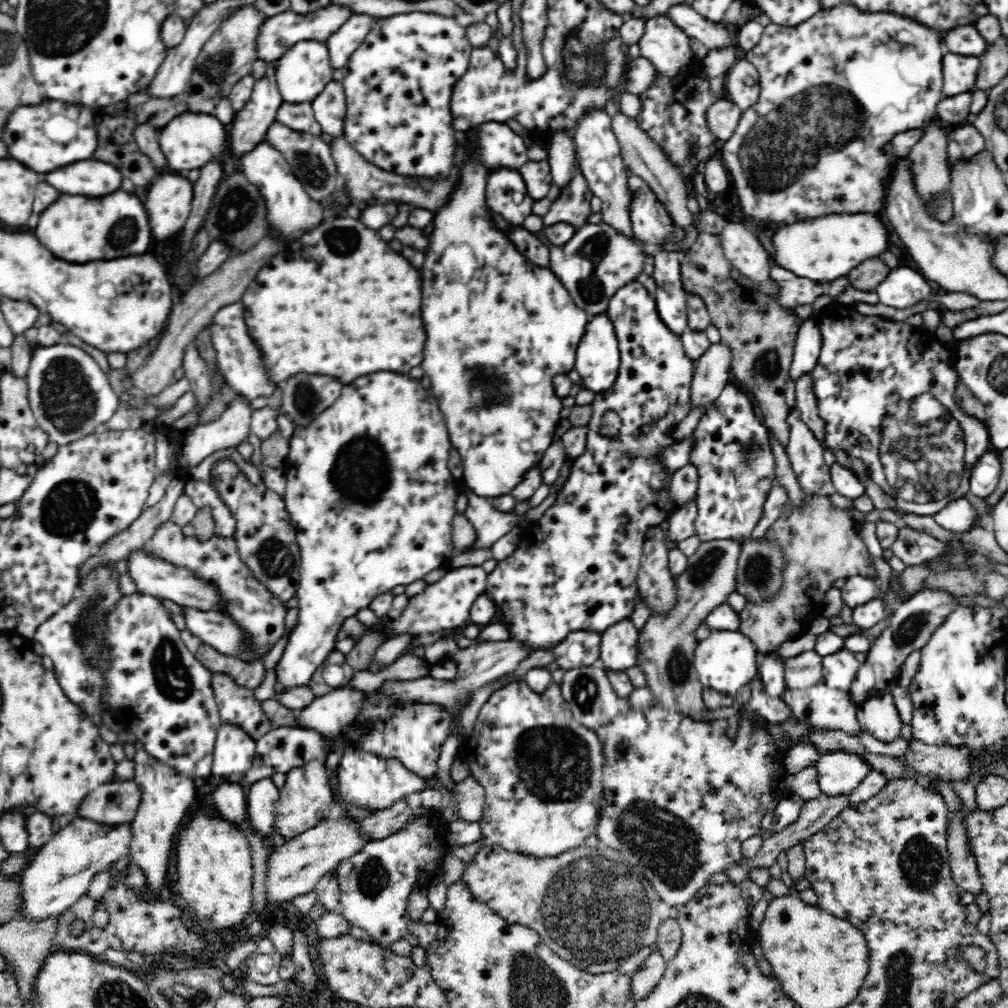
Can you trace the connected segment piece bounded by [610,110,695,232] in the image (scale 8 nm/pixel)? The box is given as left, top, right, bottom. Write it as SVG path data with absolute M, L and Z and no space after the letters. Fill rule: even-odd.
M616 112L613 116L610 116L610 125L612 125L612 132L616 135L616 141L618 141L618 147L620 147L620 157L622 157L622 163L630 174L634 174L642 178L649 188L654 192L657 200L663 204L665 210L669 213L672 221L682 227L685 232L693 226L694 216L688 209L689 200L689 186L683 182L683 176L678 165L672 165L669 160L668 153L664 153L662 147L658 146L658 143L652 141L633 118L626 116L624 113Z

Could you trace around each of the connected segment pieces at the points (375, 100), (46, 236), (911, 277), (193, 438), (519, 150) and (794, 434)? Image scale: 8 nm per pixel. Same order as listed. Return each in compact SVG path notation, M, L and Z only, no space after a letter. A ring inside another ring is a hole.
M422 11L375 19L364 42L341 68L346 93L342 136L378 169L429 182L448 180L456 169L453 158L460 137L453 127L451 96L454 85L468 70L472 49L465 27L446 15Z
M118 190L104 198L82 198L62 194L48 210L40 214L40 222L34 230L42 246L46 246L58 258L66 262L94 262L114 260L132 254L144 254L156 243L150 234L146 220L146 207L142 194L128 194ZM128 250L128 252L126 252Z
M899 265L890 270L877 286L879 303L886 309L910 309L923 301L931 301L932 287L920 271Z
M238 395L237 400L229 404L217 421L197 425L193 433L185 438L179 462L187 462L192 466L218 450L244 442L251 430L253 410L251 401L243 395Z
M487 122L479 125L479 158L486 169L520 169L529 161L528 147L509 125Z
M796 404L788 408L786 422L790 427L786 455L803 492L830 496L836 493L830 467L824 463L824 449L816 435L802 420L800 409Z

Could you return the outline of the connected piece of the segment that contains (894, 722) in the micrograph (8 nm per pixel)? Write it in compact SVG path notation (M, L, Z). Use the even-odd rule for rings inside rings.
M891 688L865 699L862 708L858 711L858 719L860 719L864 731L882 742L891 743L892 740L900 739L903 723Z

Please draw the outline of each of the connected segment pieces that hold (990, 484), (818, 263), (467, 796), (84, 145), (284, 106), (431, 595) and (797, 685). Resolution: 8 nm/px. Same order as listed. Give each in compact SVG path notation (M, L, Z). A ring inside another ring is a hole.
M991 449L974 464L969 480L969 492L980 498L986 498L996 490L1000 472L999 456L997 451Z
M830 214L777 228L771 239L776 256L770 259L772 264L798 276L827 284L847 275L864 260L879 259L890 250L890 239L891 233L880 217L872 214Z
M472 776L457 784L459 818L468 822L481 822L486 806L486 791Z
M54 100L54 102L42 102L38 106L22 106L22 108L14 110L14 114L8 118L4 142L8 144L12 158L20 160L24 166L28 166L40 174L48 174L66 164L92 158L92 152L98 146L97 126L94 122L92 108L81 104L66 104L66 102ZM56 116L60 116L60 118L64 116L64 118L76 122L76 134L80 134L80 136L70 136L68 140L64 140L60 136L58 138L52 136L52 118L56 118Z
M282 102L276 110L275 120L302 133L320 135L323 130L314 116L310 102Z
M482 564L478 566L458 566L453 570L447 570L446 574L442 576L438 581L433 583L428 583L426 588L422 590L420 594L416 596L411 596L408 598L408 603L404 609L399 613L399 616L390 617L384 615L378 618L378 622L374 624L366 624L362 628L362 636L364 633L376 633L376 635L388 635L385 641L397 638L399 636L404 636L406 634L412 636L419 636L420 634L434 634L440 630L454 630L463 628L469 622L470 616L470 606L472 602L476 600L478 594L486 592L486 578L488 572L482 567Z
M804 652L785 660L784 681L786 692L792 690L808 690L823 681L822 660L824 657L812 652Z

